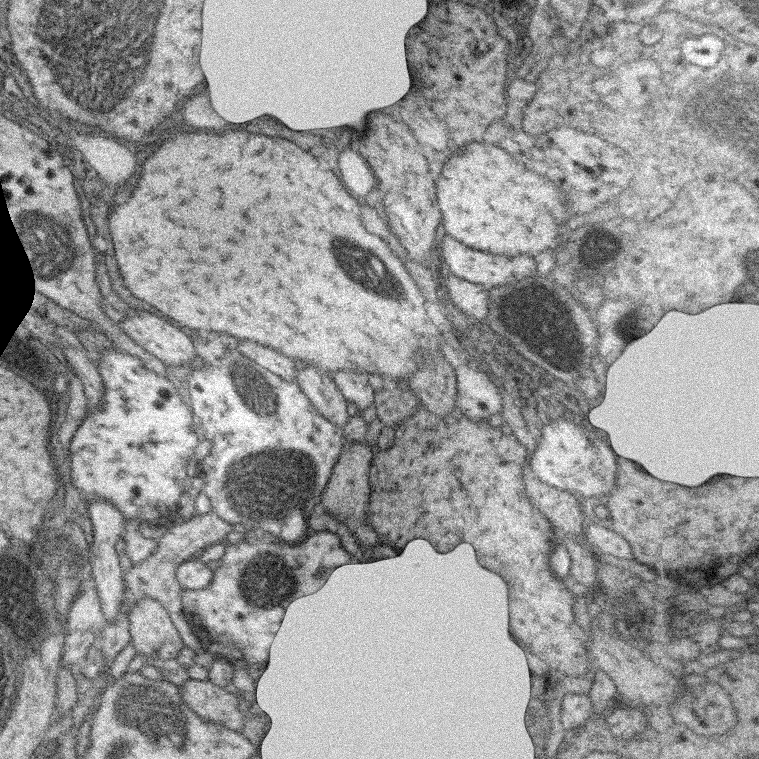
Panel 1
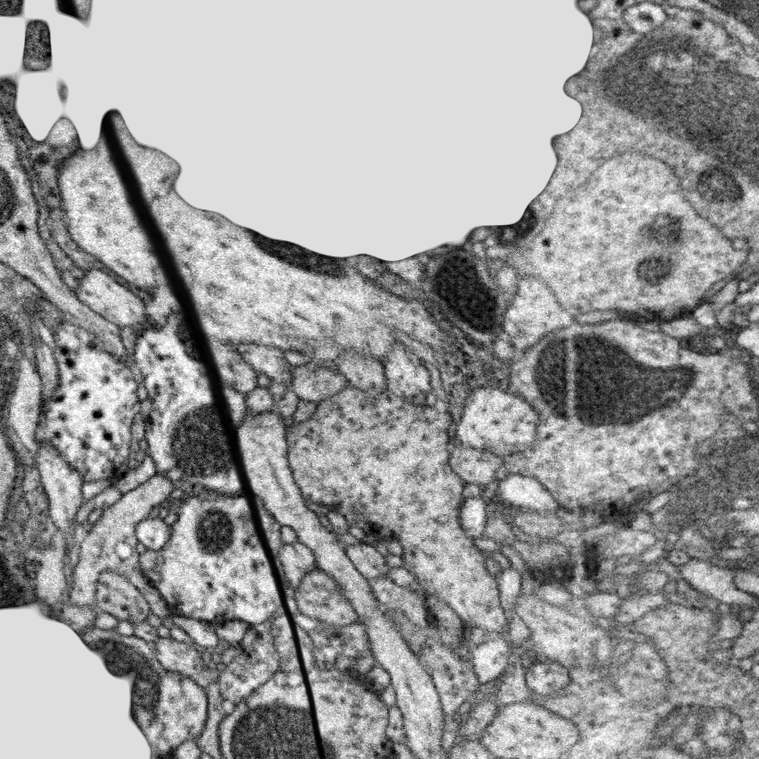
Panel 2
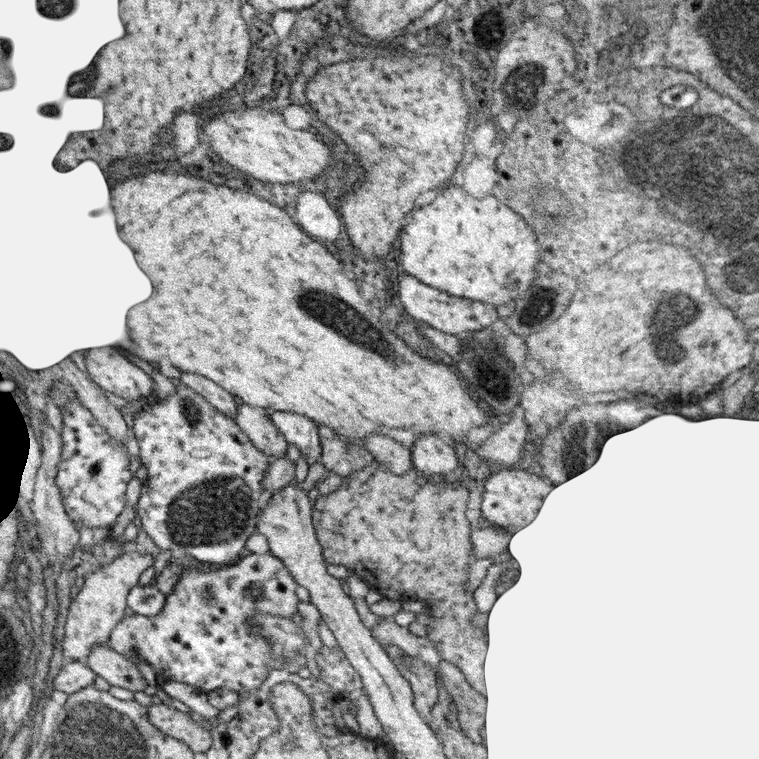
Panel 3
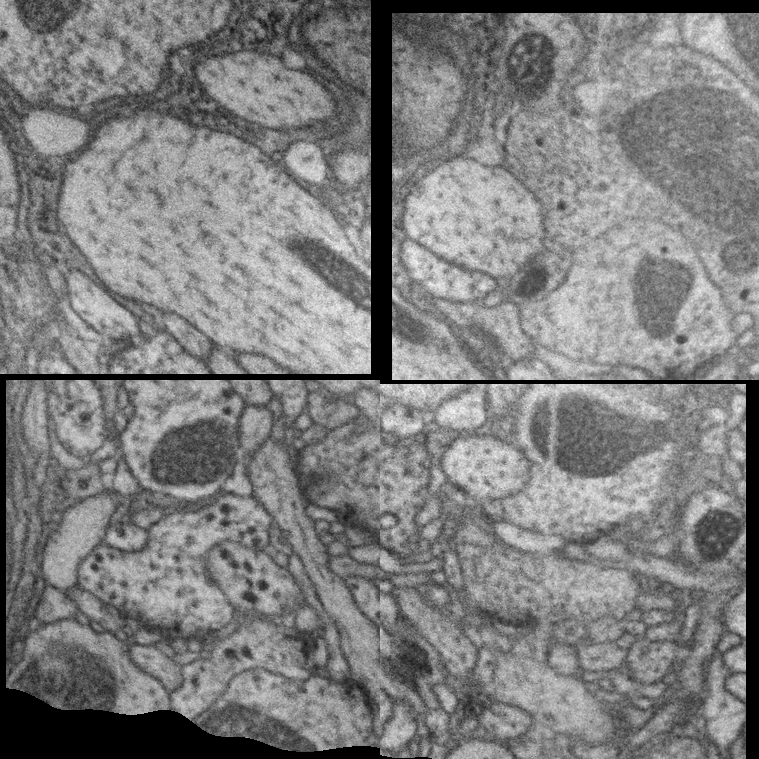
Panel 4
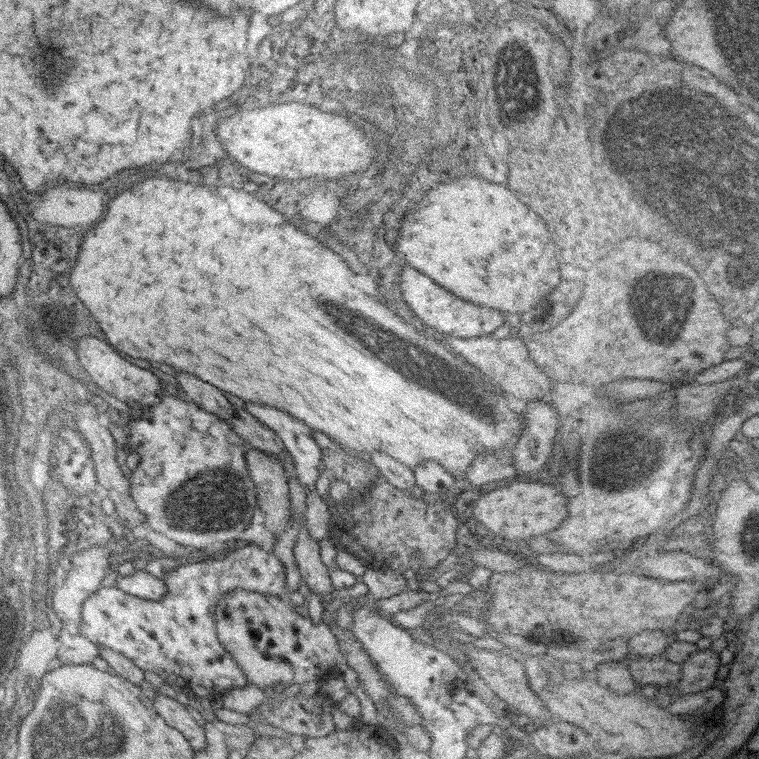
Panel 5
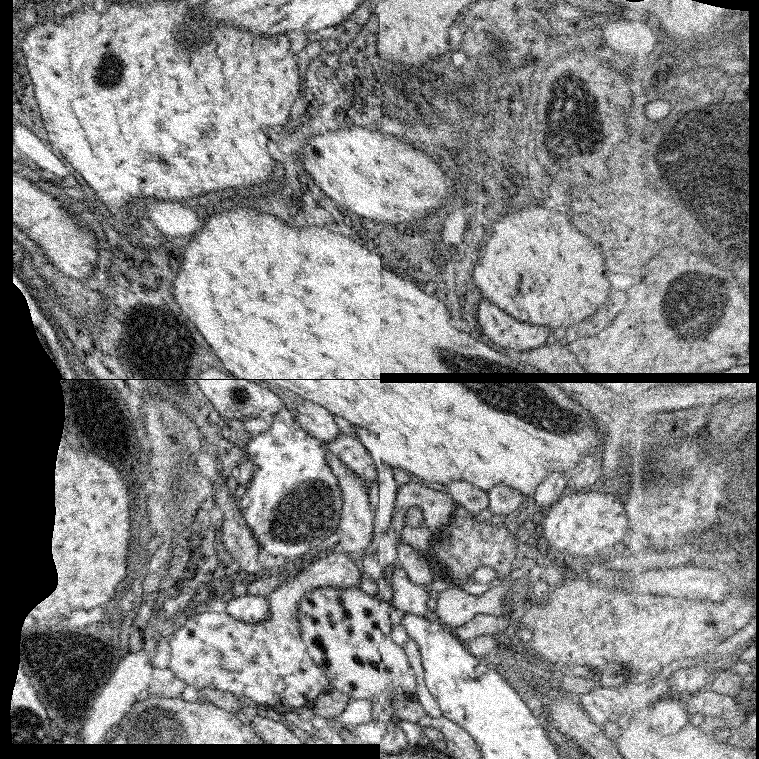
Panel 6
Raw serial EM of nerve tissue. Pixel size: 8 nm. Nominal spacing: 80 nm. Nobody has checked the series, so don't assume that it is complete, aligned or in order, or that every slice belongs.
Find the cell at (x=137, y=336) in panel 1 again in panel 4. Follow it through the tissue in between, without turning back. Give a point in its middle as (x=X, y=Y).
(x=110, y=320)

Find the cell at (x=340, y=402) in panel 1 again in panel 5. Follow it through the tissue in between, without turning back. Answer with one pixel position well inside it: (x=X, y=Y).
(x=250, y=431)

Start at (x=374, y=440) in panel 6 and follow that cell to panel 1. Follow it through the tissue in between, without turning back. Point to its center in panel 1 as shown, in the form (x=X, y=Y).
(x=355, y=388)

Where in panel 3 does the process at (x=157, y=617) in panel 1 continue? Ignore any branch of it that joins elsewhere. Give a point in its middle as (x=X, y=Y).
(x=104, y=662)

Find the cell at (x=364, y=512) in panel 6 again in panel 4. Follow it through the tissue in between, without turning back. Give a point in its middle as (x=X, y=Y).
(x=255, y=422)

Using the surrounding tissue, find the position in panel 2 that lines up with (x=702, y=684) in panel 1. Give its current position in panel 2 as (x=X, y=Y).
(x=624, y=636)

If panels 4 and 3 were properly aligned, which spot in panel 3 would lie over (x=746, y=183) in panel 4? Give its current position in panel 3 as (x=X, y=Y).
(x=745, y=204)

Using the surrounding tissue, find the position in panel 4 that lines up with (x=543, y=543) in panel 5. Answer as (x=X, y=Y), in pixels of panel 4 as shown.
(x=507, y=513)

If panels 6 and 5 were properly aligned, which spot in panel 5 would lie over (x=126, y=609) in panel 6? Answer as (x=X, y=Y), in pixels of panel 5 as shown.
(x=30, y=571)

